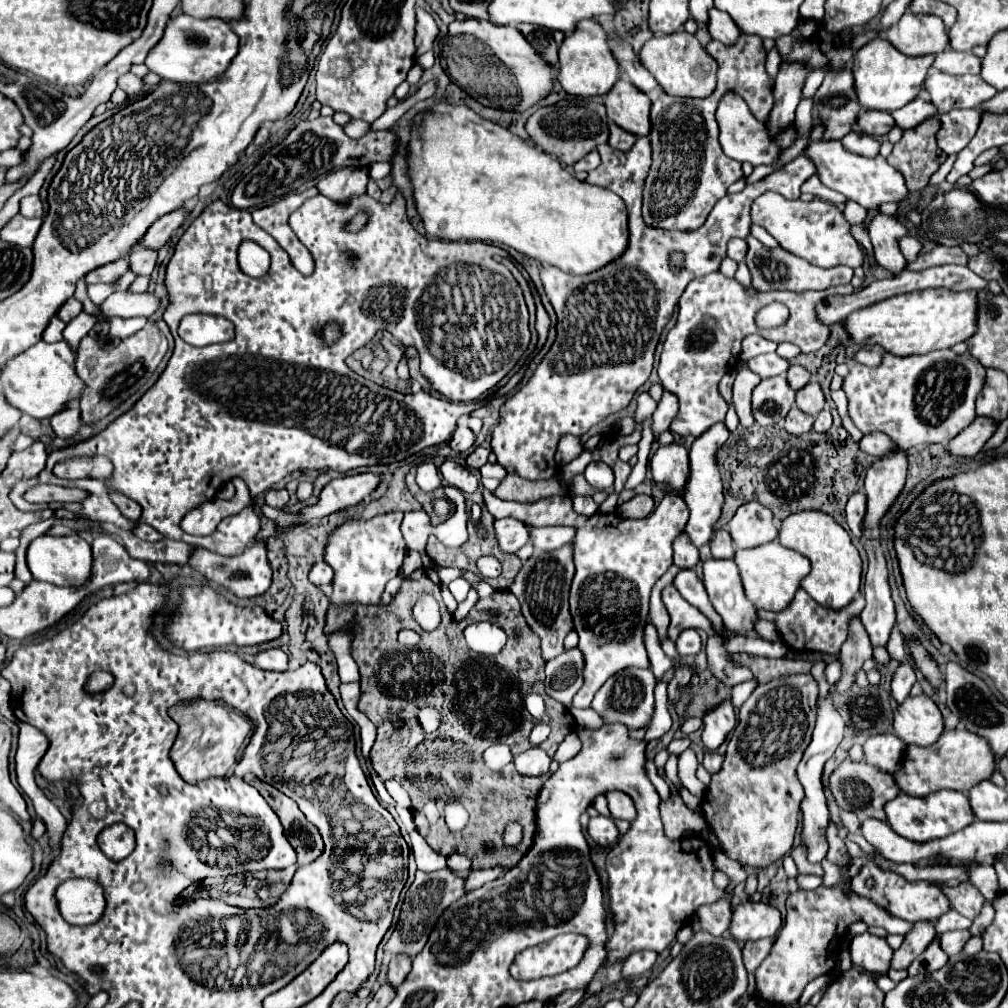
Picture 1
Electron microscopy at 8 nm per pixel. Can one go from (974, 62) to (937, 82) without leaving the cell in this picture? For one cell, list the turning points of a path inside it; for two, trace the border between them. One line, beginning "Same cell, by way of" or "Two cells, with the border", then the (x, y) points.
Two cells, with the border (933, 68), (939, 69), (941, 72), (946, 72), (947, 74), (952, 75), (980, 74)

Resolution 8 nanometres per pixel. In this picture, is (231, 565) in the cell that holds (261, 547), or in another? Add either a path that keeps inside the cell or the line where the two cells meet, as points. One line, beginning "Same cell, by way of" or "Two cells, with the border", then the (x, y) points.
Same cell, by way of (246, 559)

